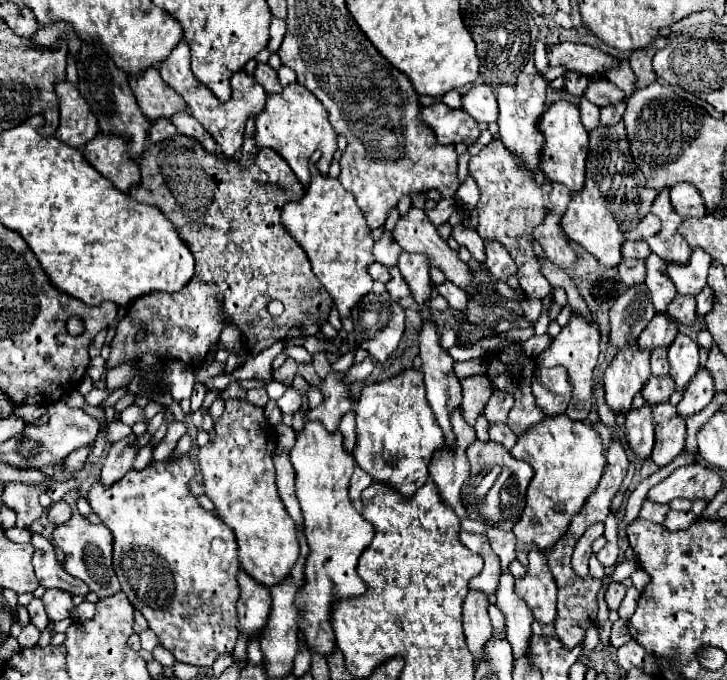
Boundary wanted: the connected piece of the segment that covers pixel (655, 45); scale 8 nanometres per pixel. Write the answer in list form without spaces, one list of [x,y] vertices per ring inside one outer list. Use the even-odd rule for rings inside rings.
[[[660,36],[650,46],[642,48],[642,50],[636,50],[636,56],[632,56],[632,70],[638,78],[638,88],[644,88],[644,86],[648,86],[656,80],[656,74],[652,70],[652,56],[658,48],[664,48],[669,42],[665,37]]]

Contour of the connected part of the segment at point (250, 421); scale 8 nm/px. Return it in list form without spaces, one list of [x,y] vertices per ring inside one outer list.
[[[226,400],[224,414],[216,420],[214,430],[214,442],[198,452],[206,496],[214,502],[218,516],[234,530],[242,568],[264,586],[274,586],[290,576],[300,552],[294,520],[278,498],[272,464],[276,450],[274,428],[268,424],[262,408],[248,400]]]

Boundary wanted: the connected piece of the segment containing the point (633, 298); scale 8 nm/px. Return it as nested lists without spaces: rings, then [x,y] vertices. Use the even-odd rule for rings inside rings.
[[[646,284],[630,286],[616,298],[610,312],[610,340],[616,348],[638,340],[650,318],[656,314]]]

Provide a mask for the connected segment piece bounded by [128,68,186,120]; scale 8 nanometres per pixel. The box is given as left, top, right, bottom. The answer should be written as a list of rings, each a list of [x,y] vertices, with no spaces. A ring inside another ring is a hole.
[[[146,68],[138,78],[128,78],[130,88],[148,120],[170,118],[172,114],[186,108],[180,94],[174,88],[164,84],[158,68]]]

